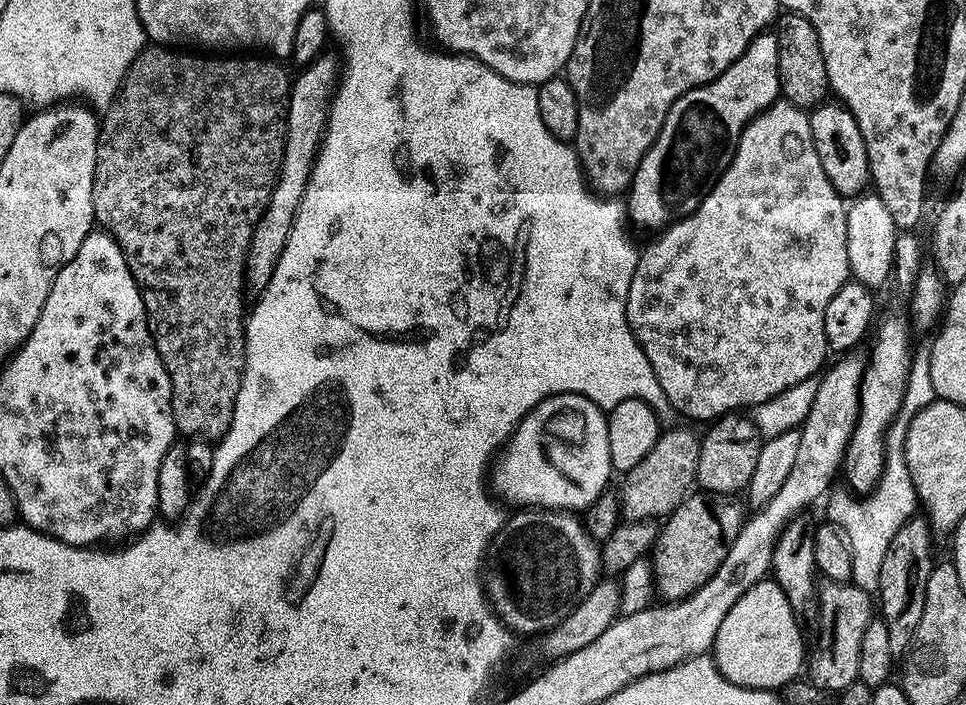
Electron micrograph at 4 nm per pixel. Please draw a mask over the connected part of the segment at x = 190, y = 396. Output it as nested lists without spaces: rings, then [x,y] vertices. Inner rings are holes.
[[[164,46],[144,47],[126,70],[116,99],[108,105],[99,121],[94,190],[92,191],[95,223],[114,238],[114,242],[126,258],[134,282],[140,288],[148,319],[148,329],[170,378],[172,420],[176,423],[177,433],[181,437],[199,438],[209,442],[219,441],[221,436],[225,436],[234,418],[240,380],[244,377],[244,326],[246,323],[244,263],[247,260],[247,250],[251,244],[255,226],[262,218],[271,191],[274,190],[276,175],[280,170],[284,153],[284,131],[288,121],[290,76],[284,73],[284,68],[280,65],[283,63],[272,58],[236,59],[240,58],[205,58],[200,54],[185,54],[180,50],[169,50]]]

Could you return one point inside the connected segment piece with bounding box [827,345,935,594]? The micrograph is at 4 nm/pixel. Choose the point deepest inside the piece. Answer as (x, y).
(868, 527)

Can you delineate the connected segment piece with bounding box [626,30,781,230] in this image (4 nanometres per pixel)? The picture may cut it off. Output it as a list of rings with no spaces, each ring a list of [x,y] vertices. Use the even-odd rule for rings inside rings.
[[[765,30],[753,38],[750,46],[718,78],[701,88],[692,88],[672,103],[666,122],[650,150],[640,160],[636,173],[626,193],[626,216],[640,228],[663,230],[677,220],[690,215],[704,200],[704,193],[730,166],[744,127],[760,112],[775,104],[781,95],[778,70],[778,42],[775,31]]]

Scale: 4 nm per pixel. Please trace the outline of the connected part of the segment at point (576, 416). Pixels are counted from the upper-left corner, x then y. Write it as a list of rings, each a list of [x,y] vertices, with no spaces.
[[[558,394],[538,402],[538,406],[524,415],[512,431],[512,436],[495,461],[494,476],[495,472],[495,491],[498,496],[500,491],[501,501],[509,500],[512,504],[520,504],[516,506],[531,506],[536,510],[559,510],[573,514],[586,510],[606,491],[608,479],[614,476],[605,409],[578,394]]]

